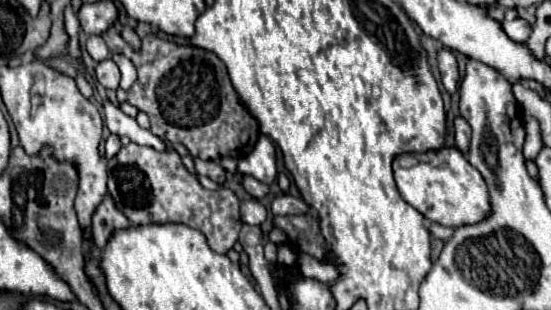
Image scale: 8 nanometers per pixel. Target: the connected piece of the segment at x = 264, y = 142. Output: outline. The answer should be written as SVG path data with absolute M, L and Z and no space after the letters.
M260 135L254 151L240 159L236 177L240 179L242 175L252 175L266 185L276 179L276 149L266 135Z

